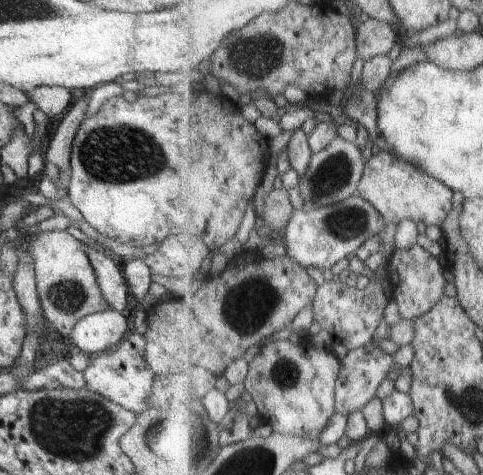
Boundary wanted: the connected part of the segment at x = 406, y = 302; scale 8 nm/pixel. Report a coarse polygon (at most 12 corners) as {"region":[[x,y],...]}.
{"region":[[424,246],[394,250],[388,277],[403,318],[446,296],[447,266]]}

